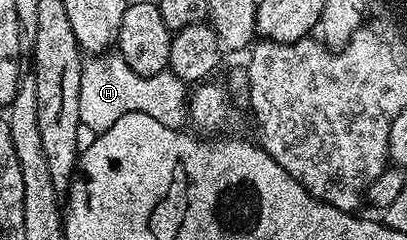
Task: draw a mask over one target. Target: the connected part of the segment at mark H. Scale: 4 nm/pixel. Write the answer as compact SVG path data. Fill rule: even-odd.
M113 50L93 54L81 65L79 82L79 118L97 133L105 132L123 114L151 114L155 122L163 122L168 128L181 128L187 120L187 84L174 72L164 71L154 76L140 76L123 62ZM186 88L186 92L185 92Z

